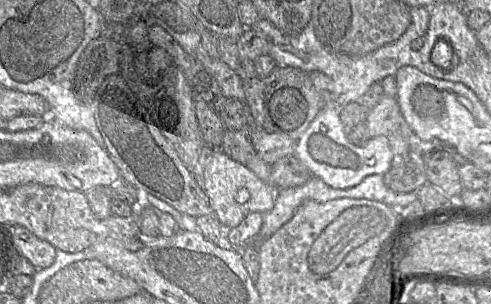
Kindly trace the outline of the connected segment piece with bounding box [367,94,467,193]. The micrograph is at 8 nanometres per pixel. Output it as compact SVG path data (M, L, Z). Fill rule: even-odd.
M384 94L379 103L368 111L367 126L371 137L385 136L388 139L393 158L389 170L383 174L383 181L394 192L417 191L421 186L428 183L424 156L429 152L447 151L458 165L467 161L454 146L447 142L439 139L430 141L420 139L405 121L396 98L389 95Z

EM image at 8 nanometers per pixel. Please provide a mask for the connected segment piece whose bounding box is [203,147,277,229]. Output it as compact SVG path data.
M220 147L214 148L211 160L205 168L203 189L211 201L213 215L224 229L231 229L253 212L267 213L272 210L277 188L263 182L248 168L230 159Z

